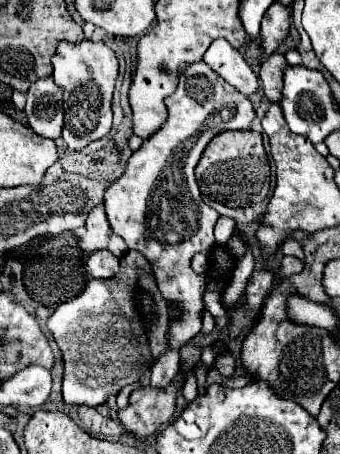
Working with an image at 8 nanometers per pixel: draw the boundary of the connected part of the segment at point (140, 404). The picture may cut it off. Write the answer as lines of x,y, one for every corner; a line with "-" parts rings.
177,374
165,388
143,386
133,390
129,406
119,410
121,424
127,428
127,432
133,432
137,438
147,438
167,424
175,412
177,390
183,382
183,374

